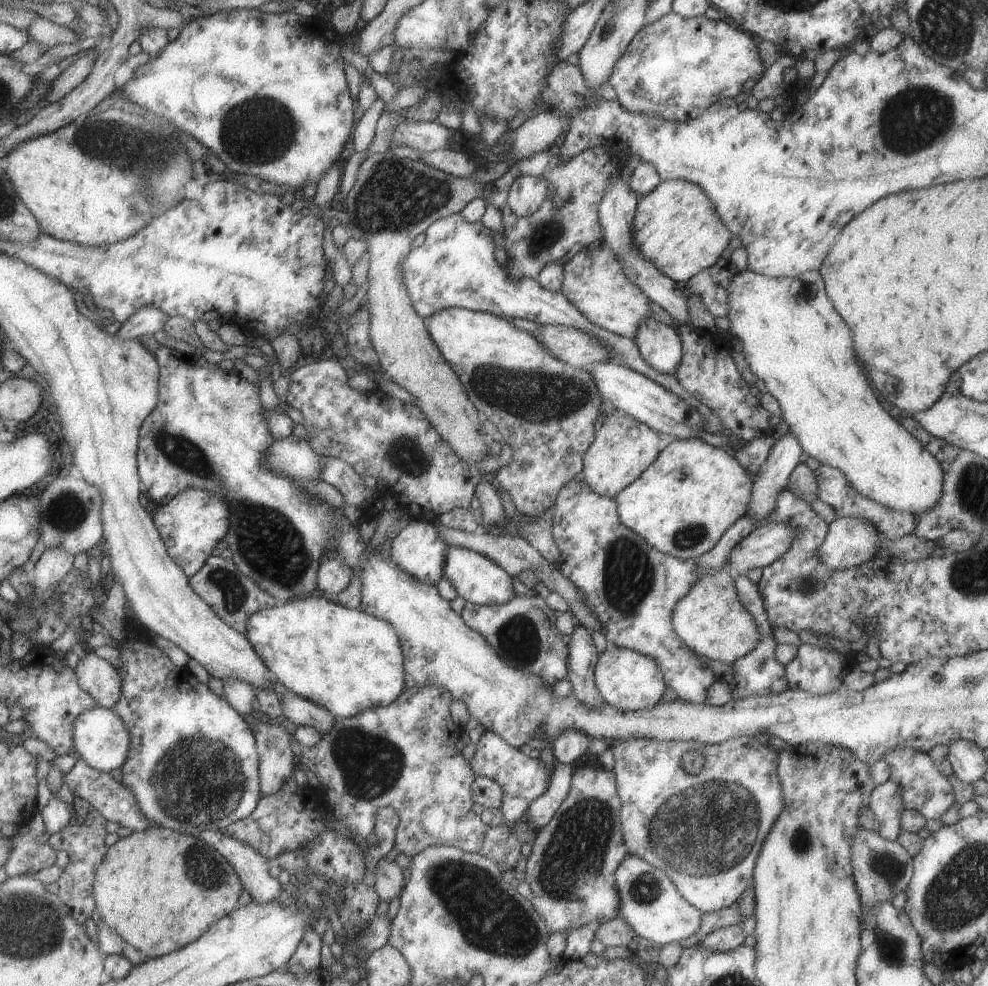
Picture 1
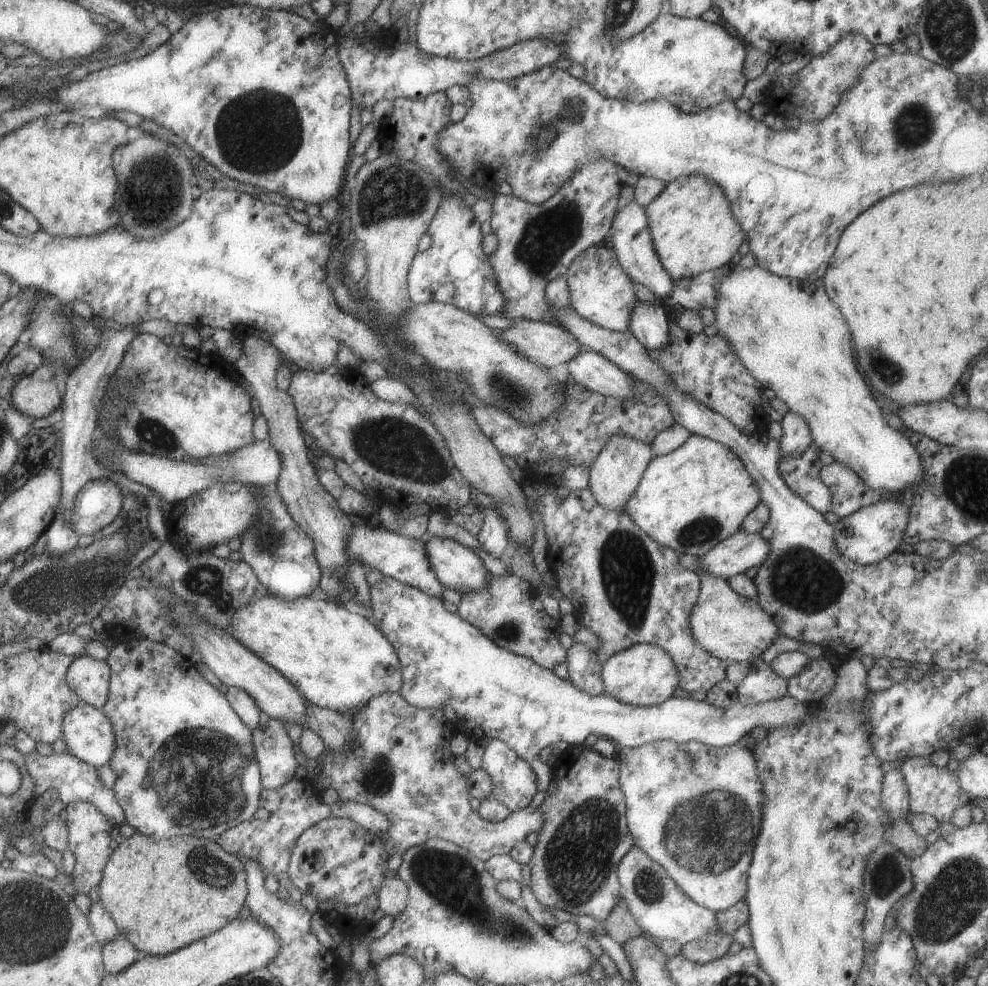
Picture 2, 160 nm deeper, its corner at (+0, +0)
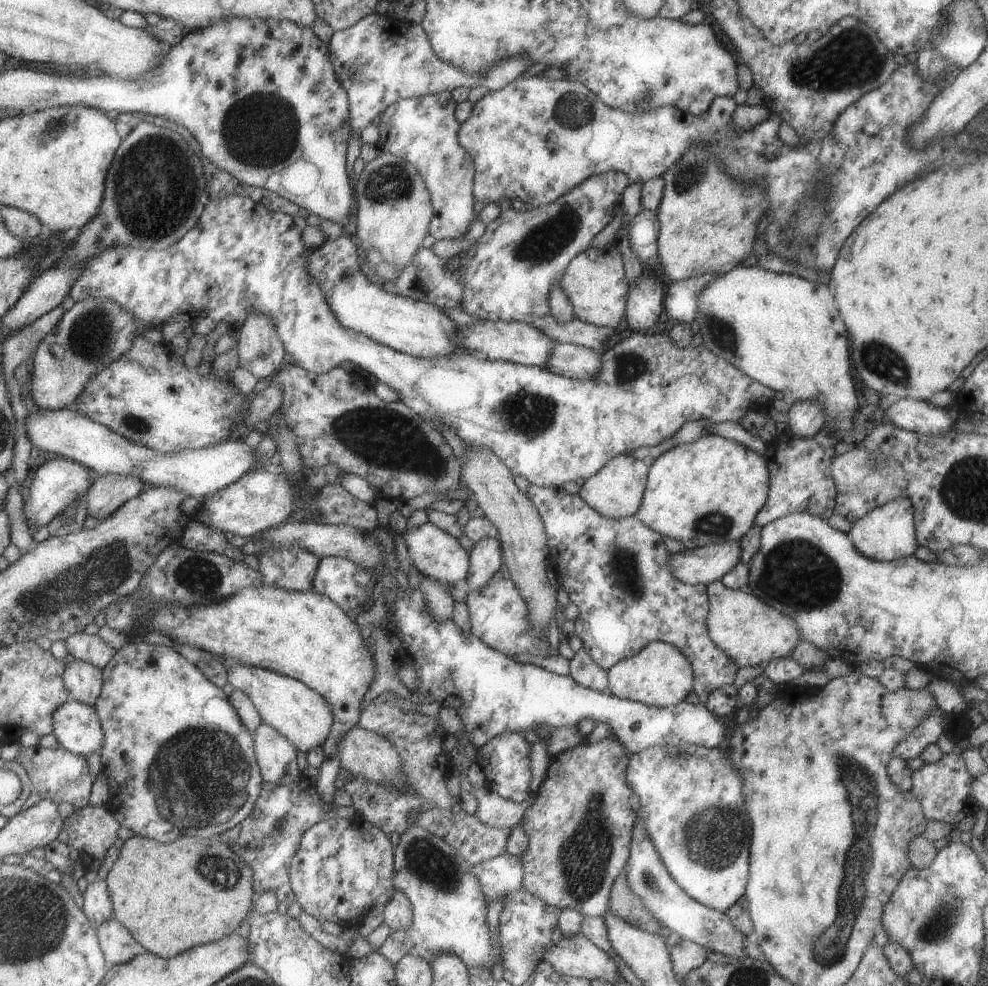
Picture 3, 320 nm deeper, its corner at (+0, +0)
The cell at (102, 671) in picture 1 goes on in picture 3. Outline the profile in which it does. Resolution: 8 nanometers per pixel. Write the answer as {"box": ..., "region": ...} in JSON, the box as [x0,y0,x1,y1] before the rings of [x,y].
{"box":[62,658,102,706],"region":[[[68,658],[62,681],[68,700],[93,706],[102,687],[102,669],[79,659]]]}

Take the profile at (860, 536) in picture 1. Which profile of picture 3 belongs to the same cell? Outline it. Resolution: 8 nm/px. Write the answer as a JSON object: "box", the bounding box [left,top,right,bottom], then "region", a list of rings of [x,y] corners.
{"box":[848,498,918,561],"region":[[[894,498],[884,505],[875,506],[859,517],[848,531],[853,546],[867,558],[878,561],[892,561],[913,556],[918,544],[914,529],[913,509],[909,499]]]}

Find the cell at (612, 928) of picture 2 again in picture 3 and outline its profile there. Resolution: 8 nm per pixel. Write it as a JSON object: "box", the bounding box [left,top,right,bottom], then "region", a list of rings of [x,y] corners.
{"box":[608,872,664,934],"region":[[[624,872],[619,873],[612,884],[608,910],[631,926],[649,934],[664,933],[662,924],[648,913],[642,900],[630,889]]]}

